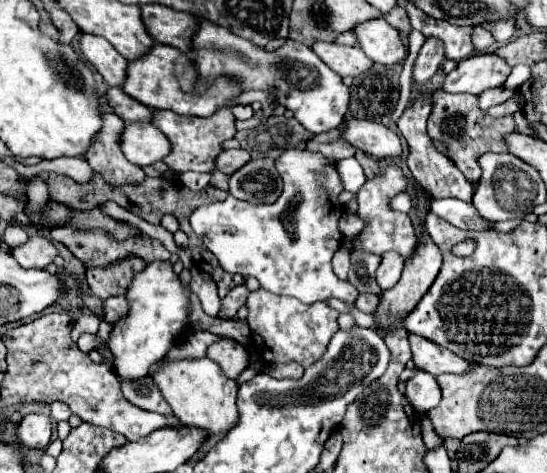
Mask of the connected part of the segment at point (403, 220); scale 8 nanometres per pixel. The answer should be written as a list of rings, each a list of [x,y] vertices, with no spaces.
[[[390,162],[382,168],[382,172],[370,180],[366,180],[366,184],[360,188],[358,196],[358,216],[364,220],[364,228],[358,234],[358,242],[362,248],[366,248],[366,252],[376,254],[376,256],[384,256],[384,252],[398,252],[404,260],[408,260],[418,244],[418,236],[416,236],[416,228],[410,220],[408,214],[396,212],[390,208],[390,200],[394,196],[398,196],[400,192],[406,192],[408,188],[408,178],[404,174],[404,170]]]

